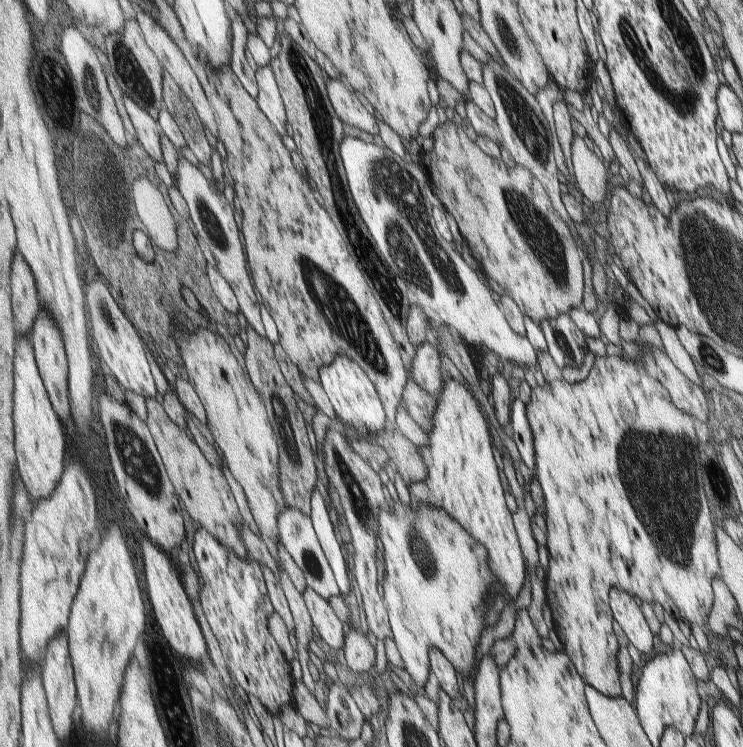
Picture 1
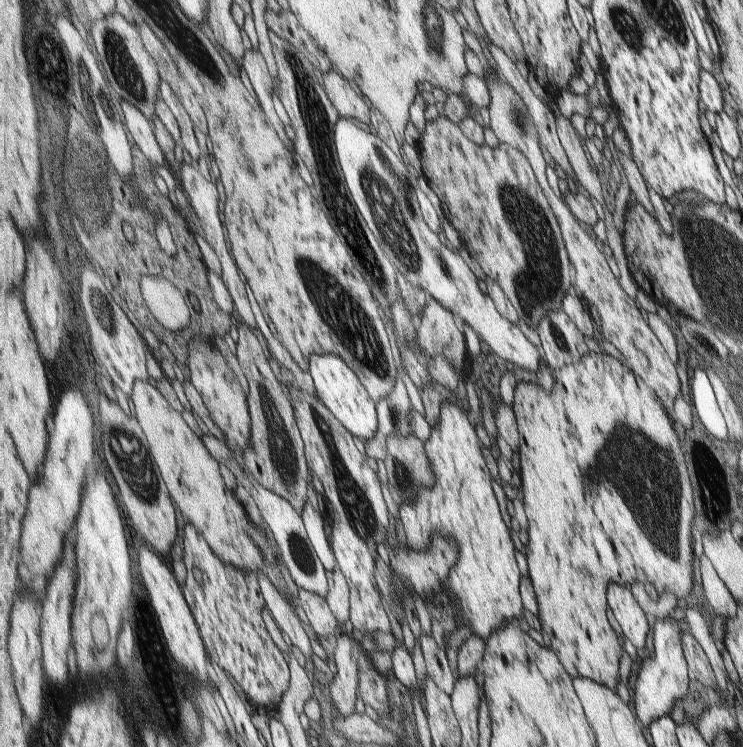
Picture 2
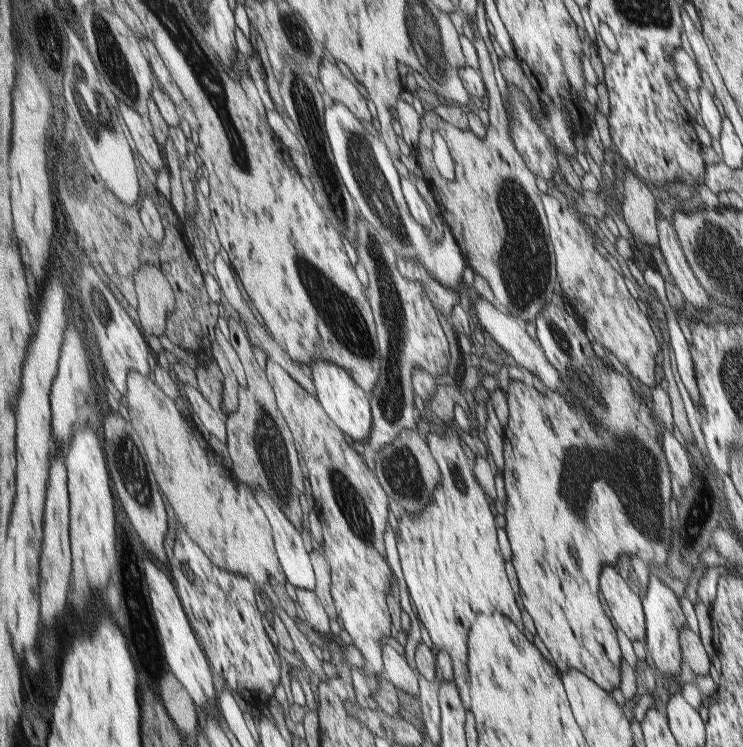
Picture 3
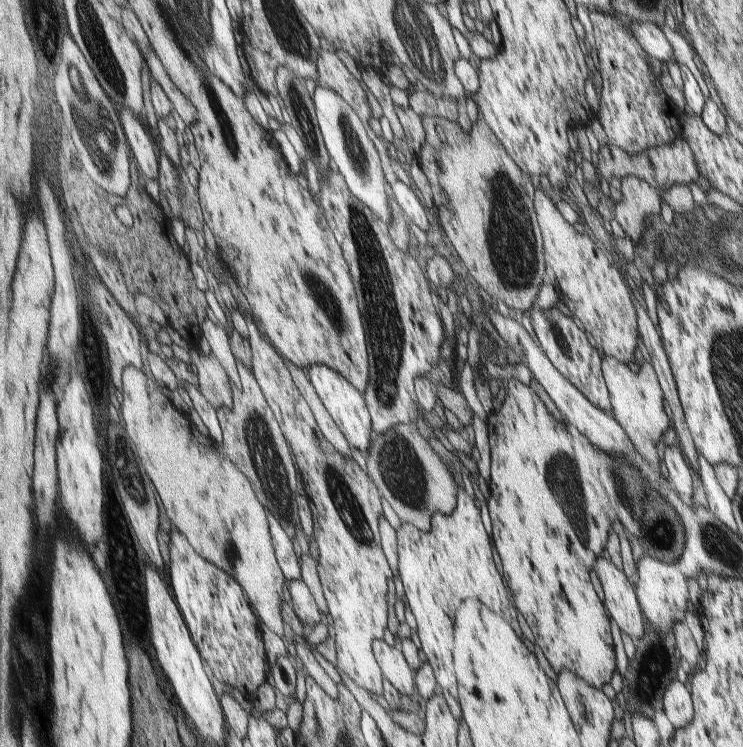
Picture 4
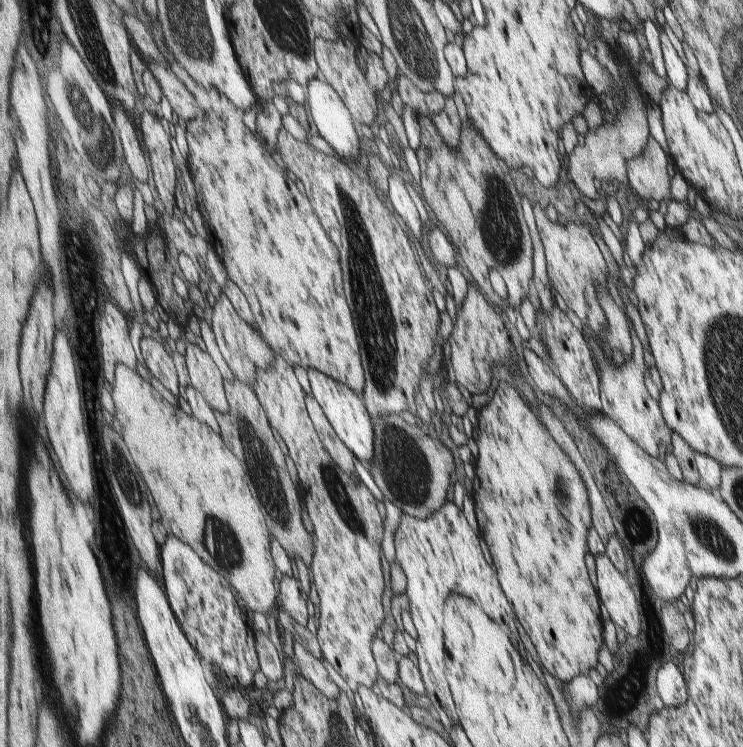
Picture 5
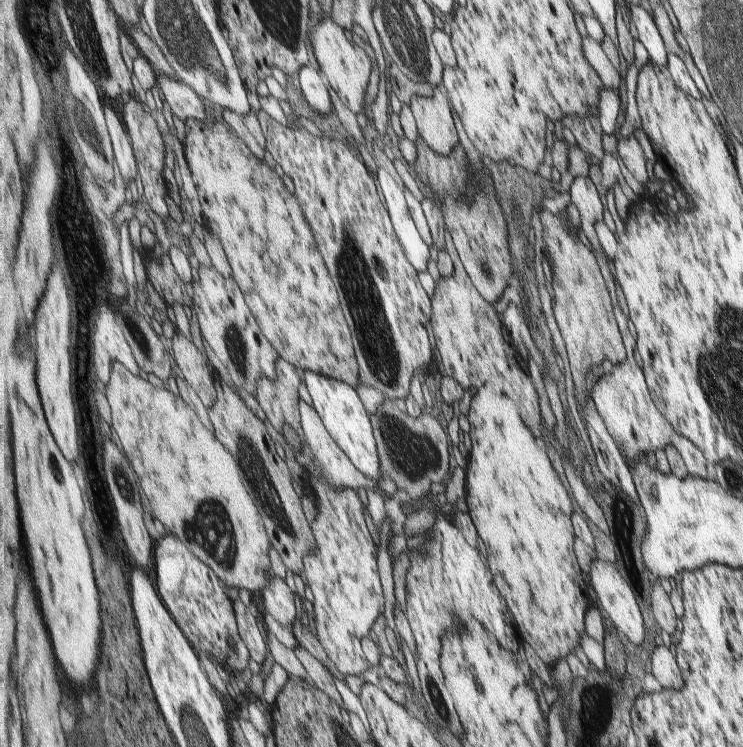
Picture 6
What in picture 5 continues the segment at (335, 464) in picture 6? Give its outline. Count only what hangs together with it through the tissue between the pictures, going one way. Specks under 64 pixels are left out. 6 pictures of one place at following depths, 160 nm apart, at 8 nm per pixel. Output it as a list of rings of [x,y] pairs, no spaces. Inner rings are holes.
[[[313,394],[306,395],[306,405],[325,448],[332,454],[335,462],[348,475],[357,476],[355,473],[356,454],[351,452],[351,449],[341,440],[323,407]]]

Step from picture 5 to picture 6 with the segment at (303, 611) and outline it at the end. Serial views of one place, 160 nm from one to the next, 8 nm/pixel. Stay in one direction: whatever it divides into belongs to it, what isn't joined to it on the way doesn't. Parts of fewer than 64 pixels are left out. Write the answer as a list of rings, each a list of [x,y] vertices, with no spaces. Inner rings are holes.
[[[275,576],[261,592],[265,611],[283,626],[293,626],[297,620],[295,591],[286,579]]]

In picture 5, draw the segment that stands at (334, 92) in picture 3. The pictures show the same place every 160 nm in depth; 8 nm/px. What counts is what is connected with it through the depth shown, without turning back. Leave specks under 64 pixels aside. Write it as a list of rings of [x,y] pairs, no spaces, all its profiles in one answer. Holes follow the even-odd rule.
[[[317,37],[314,52],[319,61],[320,76],[339,93],[357,126],[367,131],[367,126],[373,126],[373,122],[377,120],[377,112],[379,112],[377,94],[383,88],[387,88],[387,84],[389,85],[389,72],[383,64],[383,58],[375,53],[369,53],[366,70],[363,72],[363,68],[357,64],[355,44],[345,38],[337,38],[335,42],[330,42],[325,38]]]

